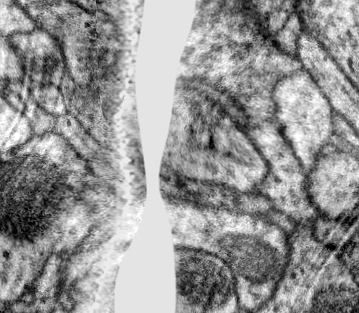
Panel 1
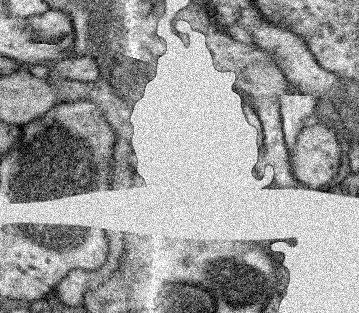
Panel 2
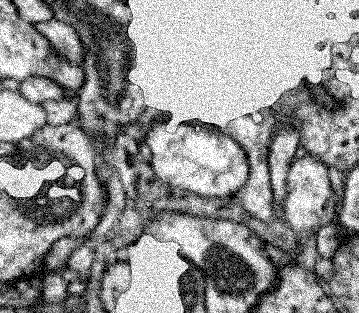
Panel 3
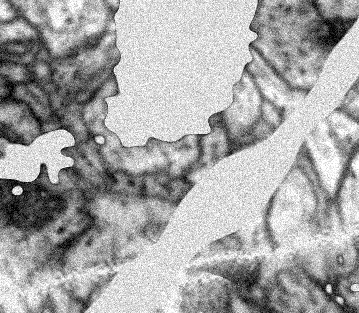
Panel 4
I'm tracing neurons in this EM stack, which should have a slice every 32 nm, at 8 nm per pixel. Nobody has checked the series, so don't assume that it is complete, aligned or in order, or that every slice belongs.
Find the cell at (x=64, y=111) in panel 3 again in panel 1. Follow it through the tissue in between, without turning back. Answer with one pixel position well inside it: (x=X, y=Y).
(x=45, y=123)

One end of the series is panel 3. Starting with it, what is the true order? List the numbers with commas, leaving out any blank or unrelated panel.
3, 2, 1, 4

